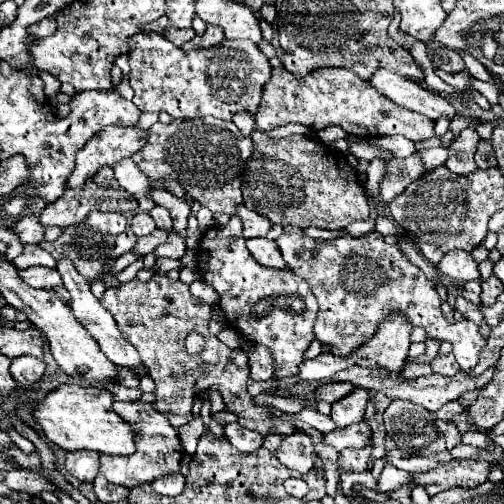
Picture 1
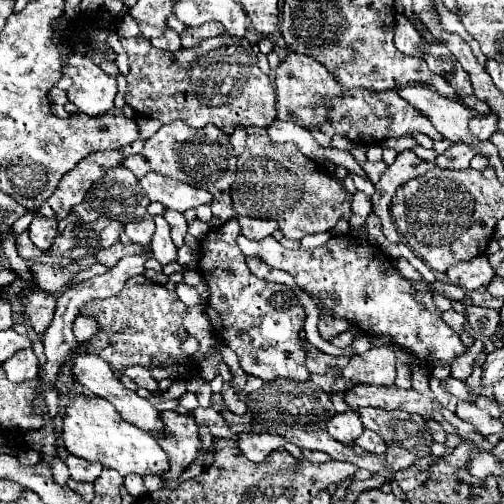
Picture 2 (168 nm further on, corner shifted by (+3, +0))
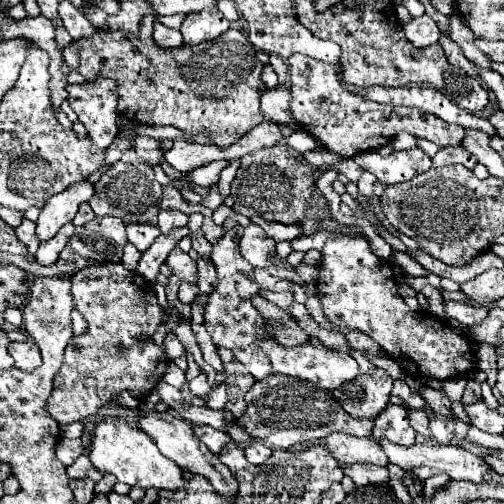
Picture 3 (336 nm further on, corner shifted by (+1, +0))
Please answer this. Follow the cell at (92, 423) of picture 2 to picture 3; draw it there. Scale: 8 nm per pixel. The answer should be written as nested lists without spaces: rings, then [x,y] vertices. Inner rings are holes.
[[[119,418],[119,424],[105,424],[103,420],[97,420],[91,430],[87,448],[91,464],[101,474],[113,474],[119,482],[125,482],[129,486],[141,486],[143,490],[151,486],[159,490],[177,490],[183,486],[181,468],[167,456],[163,456],[147,434],[131,428],[123,418]]]

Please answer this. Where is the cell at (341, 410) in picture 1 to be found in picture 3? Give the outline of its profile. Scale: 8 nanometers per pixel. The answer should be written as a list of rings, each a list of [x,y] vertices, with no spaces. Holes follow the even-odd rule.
[[[333,432],[325,438],[325,444],[341,464],[377,464],[377,466],[389,464],[387,456],[371,436],[359,438],[343,432]]]

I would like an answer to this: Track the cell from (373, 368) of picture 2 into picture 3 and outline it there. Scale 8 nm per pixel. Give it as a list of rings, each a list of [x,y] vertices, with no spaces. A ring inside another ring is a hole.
[[[371,368],[367,374],[341,384],[333,396],[353,418],[373,418],[387,406],[387,402],[375,400],[389,400],[391,388],[393,378],[383,368]]]

